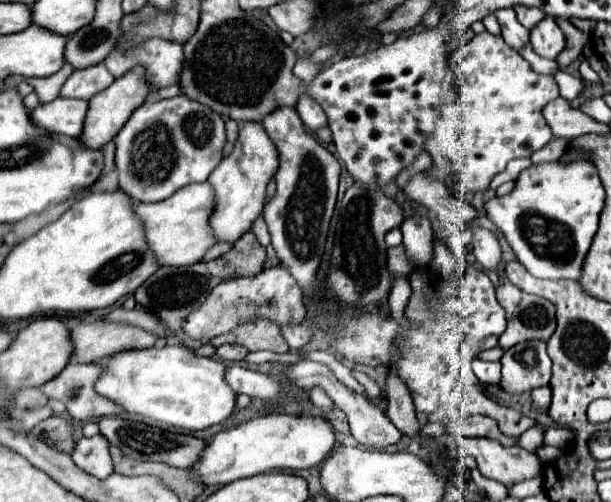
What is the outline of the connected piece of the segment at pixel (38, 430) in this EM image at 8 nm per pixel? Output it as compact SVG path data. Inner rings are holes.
M49 417L41 423L37 423L33 427L33 433L37 437L41 437L43 441L47 441L49 445L57 447L59 451L71 453L75 443L73 443L73 427L69 421L65 421L63 417Z

